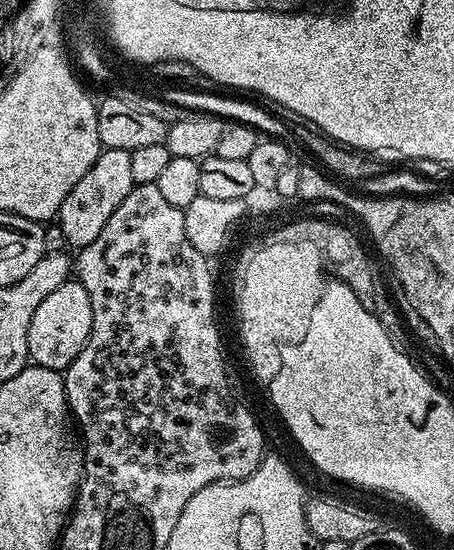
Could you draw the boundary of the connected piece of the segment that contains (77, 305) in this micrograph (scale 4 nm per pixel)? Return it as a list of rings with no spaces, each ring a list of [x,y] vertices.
[[[75,278],[68,279],[58,290],[46,294],[30,318],[28,335],[28,358],[35,367],[49,368],[63,373],[78,358],[78,354],[88,345],[92,329],[90,297]]]

